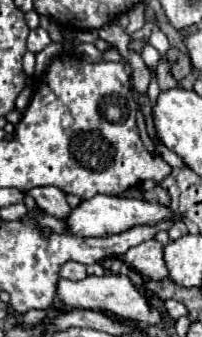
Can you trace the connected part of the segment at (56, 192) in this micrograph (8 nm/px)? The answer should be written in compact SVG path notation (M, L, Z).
M53 185L33 187L27 191L27 195L33 197L43 211L47 211L49 215L55 215L57 219L65 219L69 215L71 207L65 201L65 193Z

